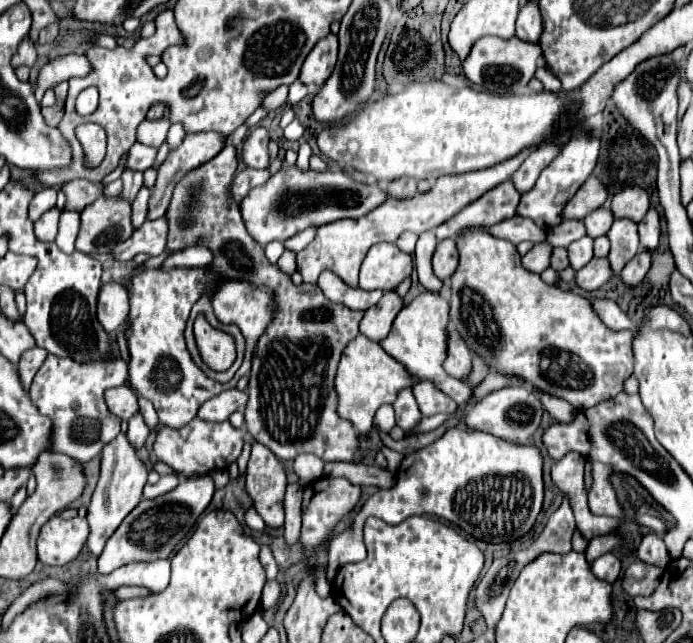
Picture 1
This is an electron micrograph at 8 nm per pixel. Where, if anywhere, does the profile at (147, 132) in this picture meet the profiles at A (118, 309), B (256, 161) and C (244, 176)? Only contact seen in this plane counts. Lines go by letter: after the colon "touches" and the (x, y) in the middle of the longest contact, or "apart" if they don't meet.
A: apart
B: apart
C: apart

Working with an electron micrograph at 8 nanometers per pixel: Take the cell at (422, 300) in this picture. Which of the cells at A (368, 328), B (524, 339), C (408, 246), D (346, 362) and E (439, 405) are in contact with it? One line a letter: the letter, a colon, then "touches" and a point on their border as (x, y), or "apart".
A: touches (391, 325)
B: touches (449, 306)
C: apart
D: touches (397, 361)
E: touches (441, 390)

